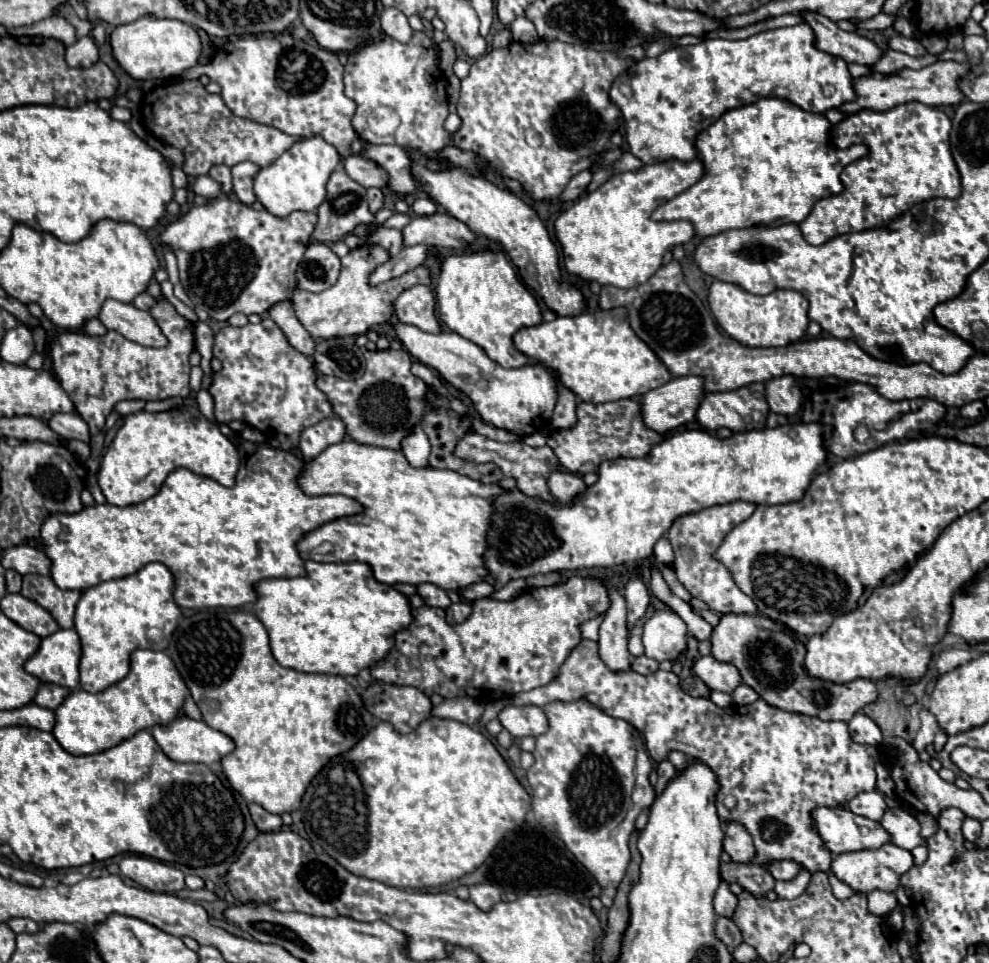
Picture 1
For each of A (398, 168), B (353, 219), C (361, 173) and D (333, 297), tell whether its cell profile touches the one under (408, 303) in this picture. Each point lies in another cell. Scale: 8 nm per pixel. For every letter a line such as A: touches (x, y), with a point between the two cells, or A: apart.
A: apart
B: apart
C: apart
D: touches (403, 290)

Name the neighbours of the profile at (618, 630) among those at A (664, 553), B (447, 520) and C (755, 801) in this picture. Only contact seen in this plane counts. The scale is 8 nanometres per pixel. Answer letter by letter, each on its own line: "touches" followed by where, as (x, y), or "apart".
A: apart
B: apart
C: touches (606, 664)

